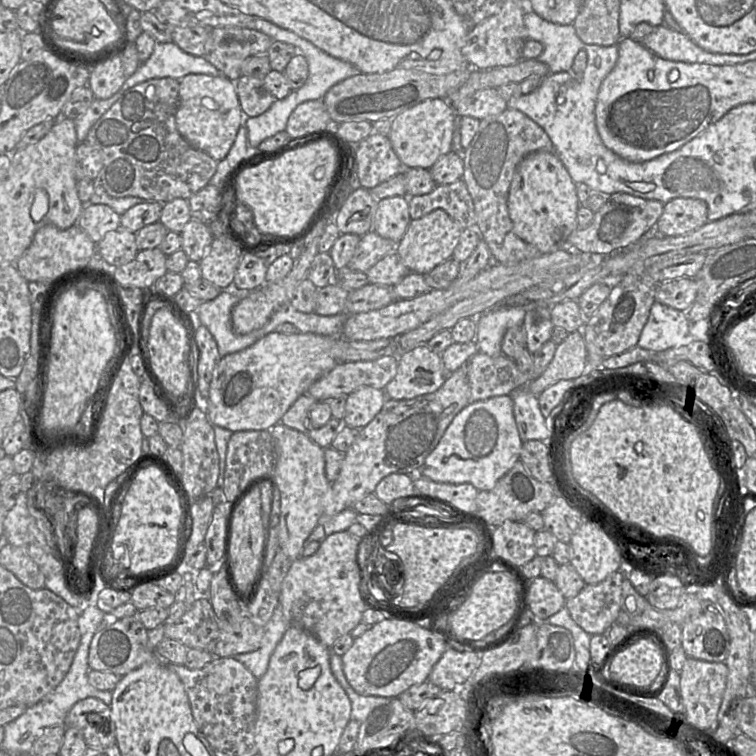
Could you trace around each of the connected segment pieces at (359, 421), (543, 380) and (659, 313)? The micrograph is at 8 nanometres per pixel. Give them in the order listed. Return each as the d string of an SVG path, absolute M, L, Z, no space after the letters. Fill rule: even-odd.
M360 387L347 395L344 422L349 427L365 427L382 409L386 401L383 389Z
M581 331L569 333L564 341L557 345L554 357L546 370L525 388L539 395L546 388L561 380L574 380L580 377L587 363L587 350Z
M655 301L641 332L637 346L661 352L694 341L686 313Z

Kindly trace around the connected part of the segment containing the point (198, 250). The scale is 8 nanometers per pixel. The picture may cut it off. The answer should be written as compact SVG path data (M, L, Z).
M193 218L185 224L181 236L181 249L195 262L201 261L214 239L210 226Z

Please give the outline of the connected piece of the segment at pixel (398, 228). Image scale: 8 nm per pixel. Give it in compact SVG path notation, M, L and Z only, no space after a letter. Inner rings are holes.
M406 195L379 200L373 218L373 230L381 237L399 243L411 221L408 201Z

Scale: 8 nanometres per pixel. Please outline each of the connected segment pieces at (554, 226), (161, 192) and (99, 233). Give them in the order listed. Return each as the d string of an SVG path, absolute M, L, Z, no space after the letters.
M537 151L525 156L516 167L508 193L508 212L513 223L513 232L523 241L535 246L541 254L558 250L570 250L568 238L578 229L577 212L580 203L577 184L555 152Z
M155 78L137 84L128 89L89 130L85 142L101 152L103 167L99 180L111 197L139 197L147 202L165 204L176 198L189 199L209 185L218 161L190 145L177 130L179 87L180 80L173 78Z
M86 204L78 218L81 227L95 242L100 242L109 231L121 228L121 215L105 204Z

